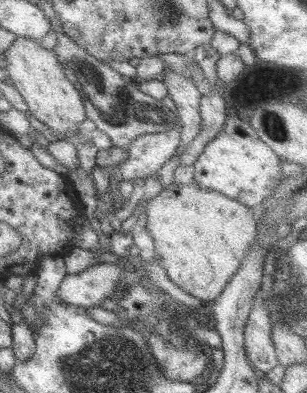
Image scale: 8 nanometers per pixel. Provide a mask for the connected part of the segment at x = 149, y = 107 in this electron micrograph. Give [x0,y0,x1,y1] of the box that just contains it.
[51,32,174,150]

